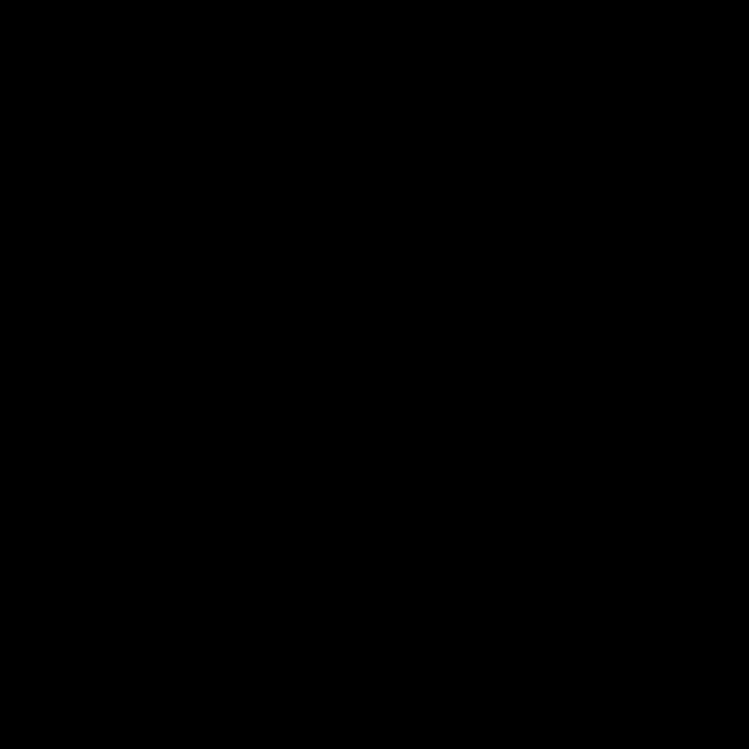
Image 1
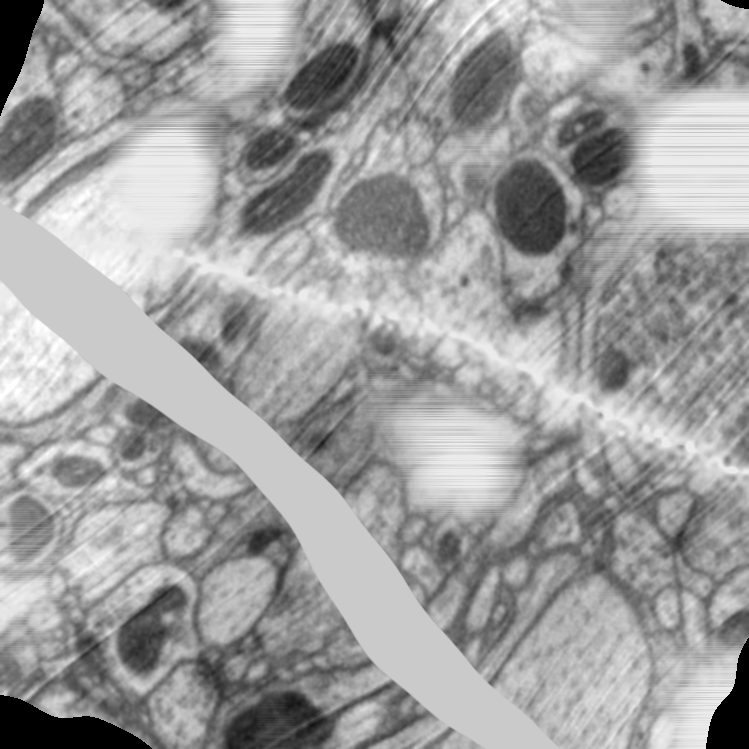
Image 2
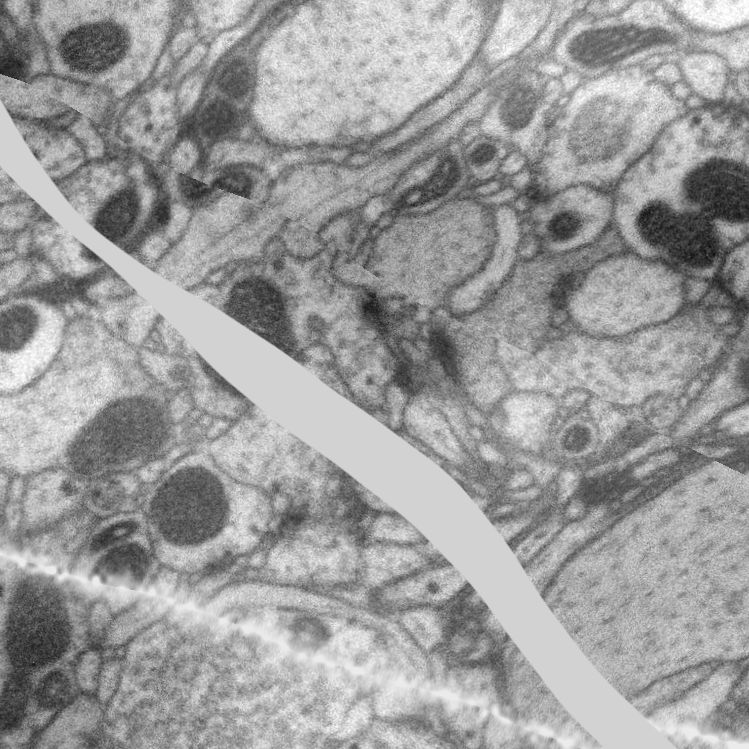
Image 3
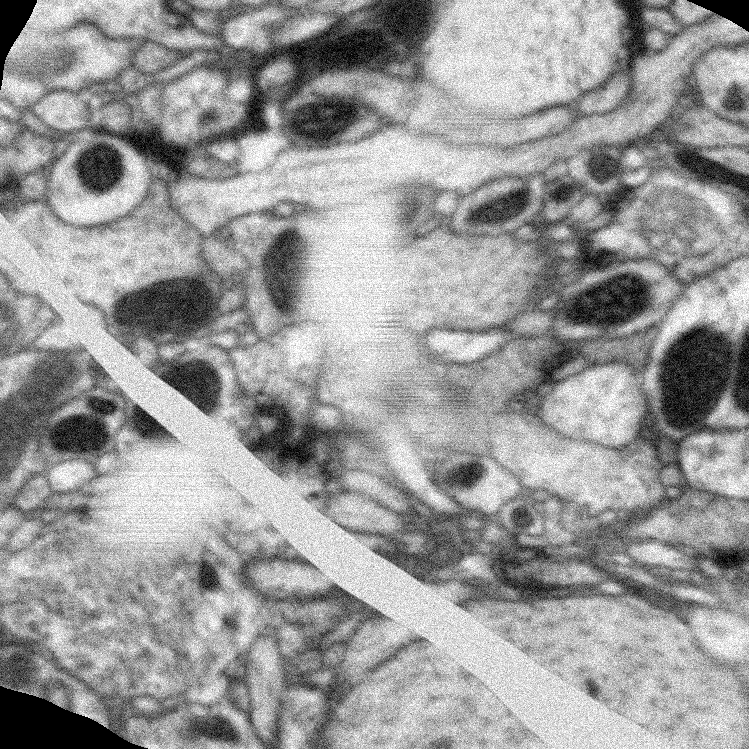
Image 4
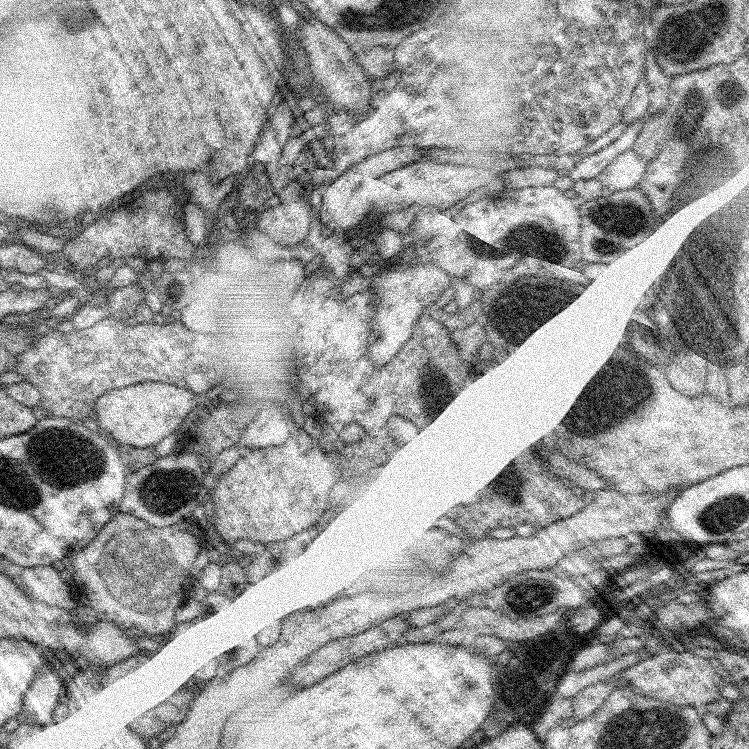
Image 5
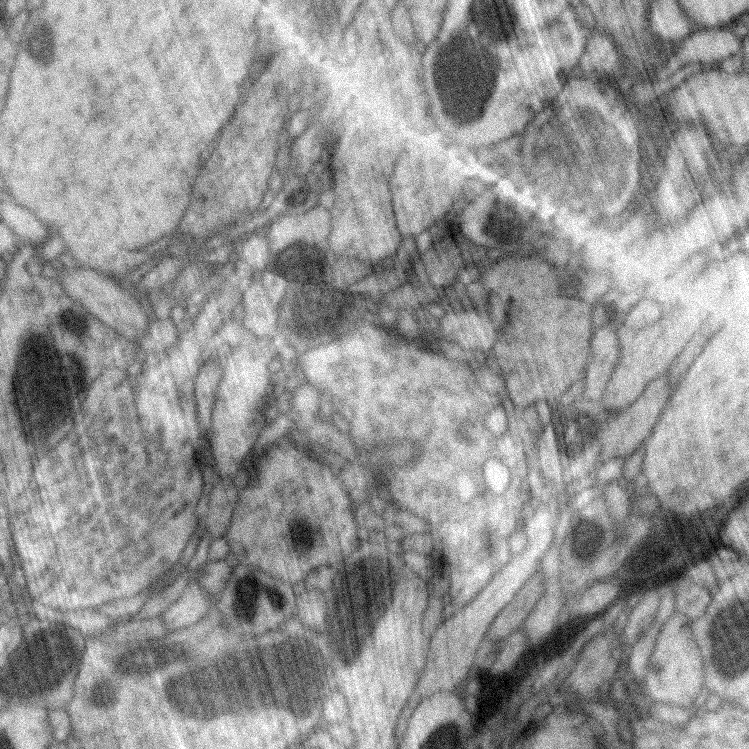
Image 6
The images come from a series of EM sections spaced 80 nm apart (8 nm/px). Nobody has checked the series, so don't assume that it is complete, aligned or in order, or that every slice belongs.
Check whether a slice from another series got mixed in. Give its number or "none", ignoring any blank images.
none

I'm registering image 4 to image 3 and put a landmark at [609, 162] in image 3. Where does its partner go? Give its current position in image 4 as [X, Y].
[686, 255]

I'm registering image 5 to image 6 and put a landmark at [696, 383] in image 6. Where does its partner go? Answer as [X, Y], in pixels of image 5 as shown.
[320, 700]

